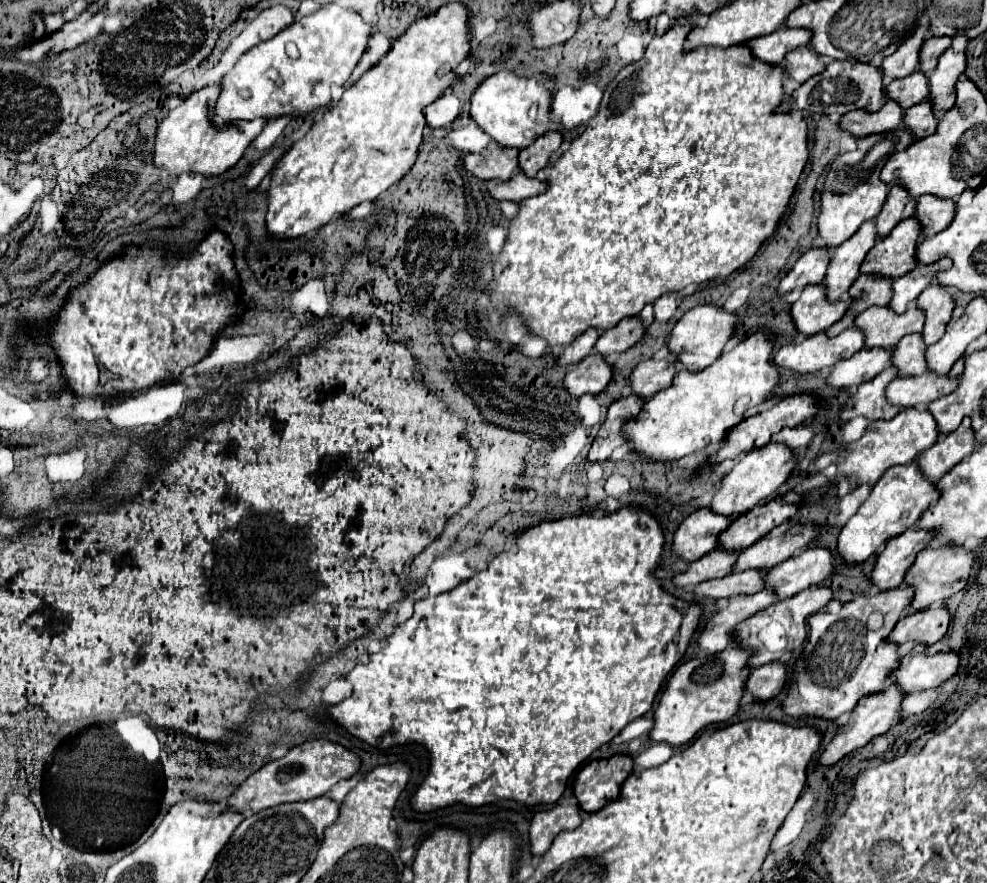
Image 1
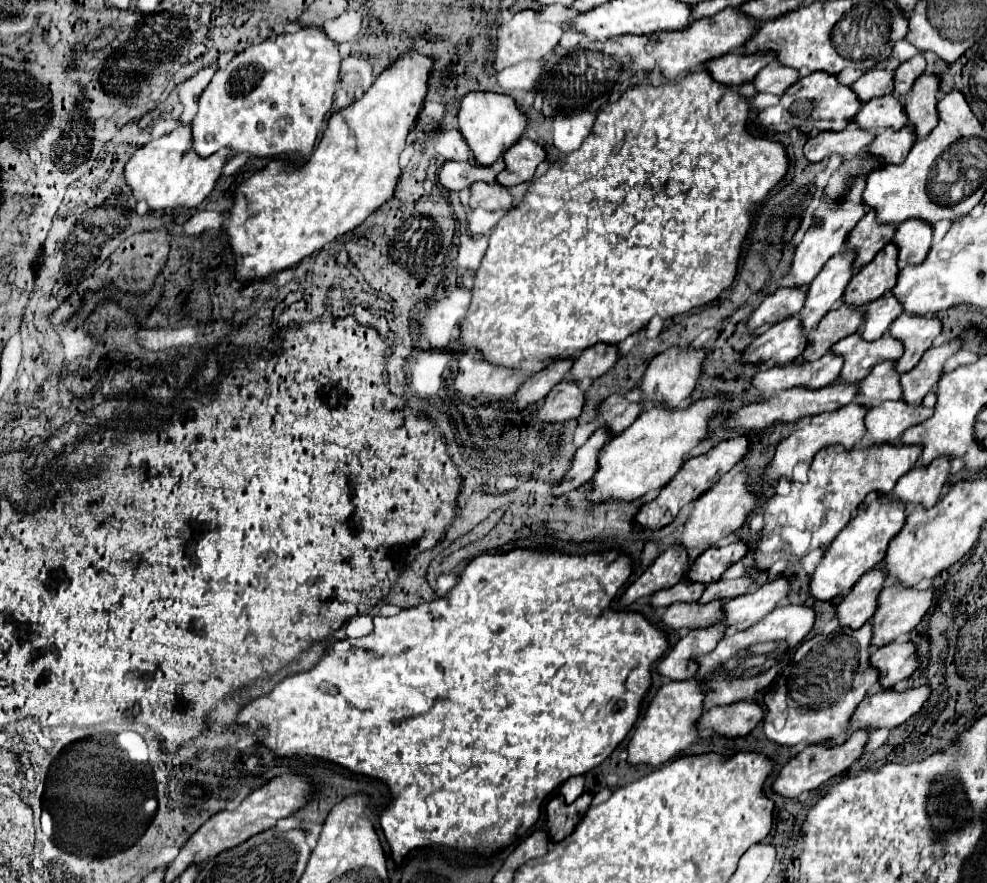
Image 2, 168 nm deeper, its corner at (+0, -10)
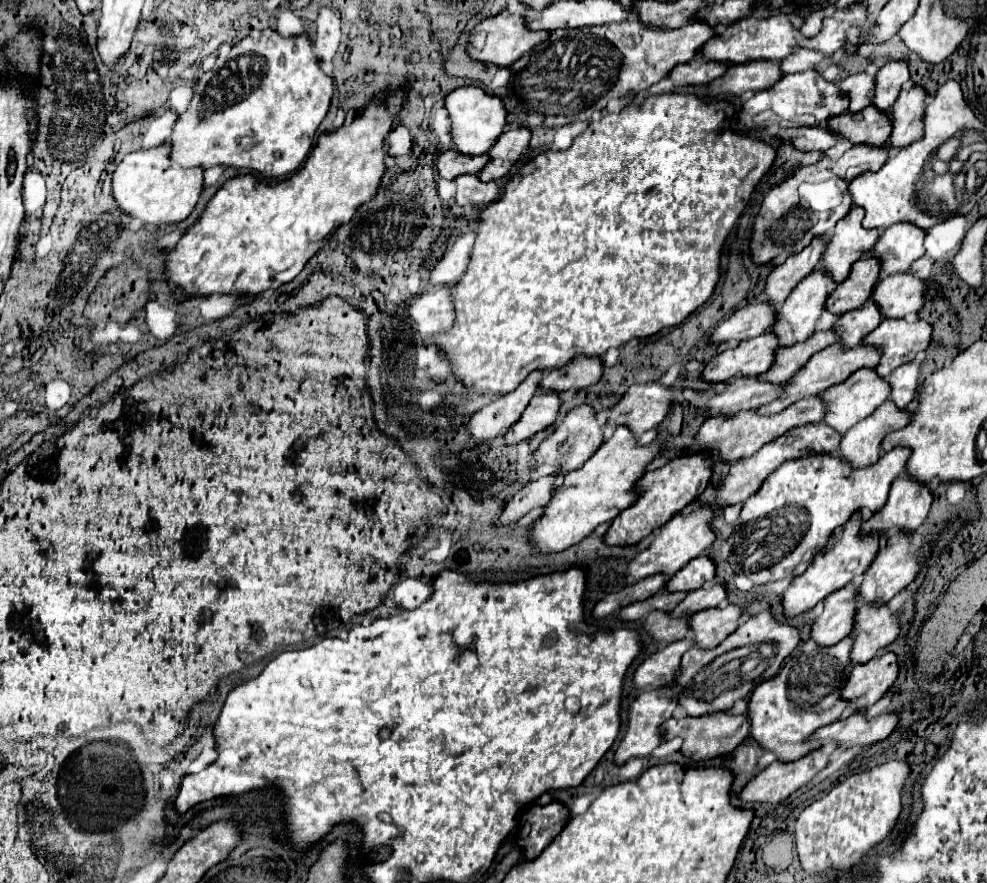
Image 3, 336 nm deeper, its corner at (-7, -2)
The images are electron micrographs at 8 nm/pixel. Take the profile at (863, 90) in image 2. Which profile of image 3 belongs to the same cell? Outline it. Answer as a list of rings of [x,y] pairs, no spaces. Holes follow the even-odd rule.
[[[858,72],[858,74],[848,76],[846,80],[842,80],[838,84],[840,94],[850,100],[850,108],[848,108],[850,112],[858,112],[858,110],[864,110],[866,106],[870,106],[870,102],[872,102],[872,82],[874,82],[874,74]]]

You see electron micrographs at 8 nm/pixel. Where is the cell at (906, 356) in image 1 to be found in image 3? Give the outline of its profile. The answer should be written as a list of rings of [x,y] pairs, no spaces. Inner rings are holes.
[[[862,368],[850,378],[846,378],[846,382],[832,386],[820,392],[818,396],[826,404],[822,422],[824,424],[828,422],[830,428],[834,428],[840,436],[844,436],[856,422],[860,422],[860,418],[866,418],[868,414],[872,414],[872,410],[876,410],[888,398],[888,382],[884,378],[876,378],[876,374],[872,374],[870,368]]]

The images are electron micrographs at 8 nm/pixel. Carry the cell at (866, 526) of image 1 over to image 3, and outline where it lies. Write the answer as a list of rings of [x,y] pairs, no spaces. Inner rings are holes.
[[[856,514],[856,518],[848,520],[848,526],[840,526],[830,534],[828,544],[824,550],[808,564],[806,572],[796,576],[792,584],[782,592],[782,612],[786,618],[794,618],[810,608],[814,608],[820,600],[824,600],[828,594],[844,588],[854,578],[862,576],[868,568],[868,562],[876,556],[876,546],[880,544],[880,538],[860,538],[860,526],[864,518],[862,514]]]

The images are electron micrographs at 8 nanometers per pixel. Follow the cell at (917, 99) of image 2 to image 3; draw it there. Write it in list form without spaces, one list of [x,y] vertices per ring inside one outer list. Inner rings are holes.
[[[910,86],[900,92],[900,96],[890,108],[892,132],[886,142],[888,148],[904,148],[920,140],[920,118],[924,116],[924,100],[926,92],[920,86]]]

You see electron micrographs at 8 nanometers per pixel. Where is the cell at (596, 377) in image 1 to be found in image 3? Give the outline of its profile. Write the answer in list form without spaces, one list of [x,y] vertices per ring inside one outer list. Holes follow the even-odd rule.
[[[534,394],[534,398],[528,404],[528,410],[524,410],[522,418],[516,424],[512,424],[504,434],[506,444],[514,446],[522,440],[532,438],[536,432],[546,430],[558,416],[558,408],[560,408],[558,394]]]

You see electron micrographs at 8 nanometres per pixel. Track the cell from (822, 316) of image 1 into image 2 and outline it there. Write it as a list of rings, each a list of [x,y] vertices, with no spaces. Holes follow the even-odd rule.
[[[789,316],[783,322],[773,324],[765,334],[757,336],[753,344],[745,350],[743,360],[789,364],[793,362],[793,358],[801,356],[807,344],[809,340],[805,328],[801,326],[801,320]]]

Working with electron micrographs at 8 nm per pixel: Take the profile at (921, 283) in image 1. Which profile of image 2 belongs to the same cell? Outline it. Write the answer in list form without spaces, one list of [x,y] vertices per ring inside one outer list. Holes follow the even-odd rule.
[[[885,294],[885,296],[873,300],[867,306],[867,318],[865,318],[865,326],[863,326],[861,336],[865,340],[881,338],[889,330],[893,320],[897,316],[901,316],[901,312],[903,312],[903,304],[897,302],[897,298],[893,294]]]

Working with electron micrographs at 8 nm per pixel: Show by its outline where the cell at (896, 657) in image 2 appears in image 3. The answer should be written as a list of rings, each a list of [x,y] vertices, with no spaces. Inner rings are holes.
[[[886,652],[882,658],[872,658],[866,664],[856,664],[846,678],[840,698],[850,702],[854,712],[866,710],[886,694],[896,676],[896,656],[892,652]]]

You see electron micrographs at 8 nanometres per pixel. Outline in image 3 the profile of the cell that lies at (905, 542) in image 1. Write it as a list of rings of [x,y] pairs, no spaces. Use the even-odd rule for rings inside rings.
[[[848,584],[824,598],[824,610],[812,622],[810,630],[810,638],[818,648],[834,646],[850,634],[852,618],[856,612],[856,606],[852,606],[852,590],[856,590],[856,586]]]

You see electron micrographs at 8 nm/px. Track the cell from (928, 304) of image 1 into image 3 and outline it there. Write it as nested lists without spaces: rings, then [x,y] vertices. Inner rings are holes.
[[[884,320],[880,326],[862,338],[862,344],[882,352],[882,358],[874,372],[886,378],[896,366],[912,362],[918,352],[924,352],[930,344],[932,326],[924,320]]]

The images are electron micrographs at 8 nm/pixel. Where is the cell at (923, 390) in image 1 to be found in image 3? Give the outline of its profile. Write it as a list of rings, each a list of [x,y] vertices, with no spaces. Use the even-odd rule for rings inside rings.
[[[892,400],[882,402],[870,416],[860,420],[840,442],[840,458],[852,468],[864,468],[880,458],[880,442],[886,434],[904,428],[908,422],[904,410],[896,410]]]

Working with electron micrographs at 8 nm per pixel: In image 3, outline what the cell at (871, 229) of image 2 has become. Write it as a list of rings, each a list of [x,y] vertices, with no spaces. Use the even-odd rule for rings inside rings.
[[[854,206],[832,230],[822,256],[822,270],[830,274],[832,282],[840,284],[848,278],[850,268],[872,248],[872,242],[880,236],[880,230],[862,228],[864,210]]]

